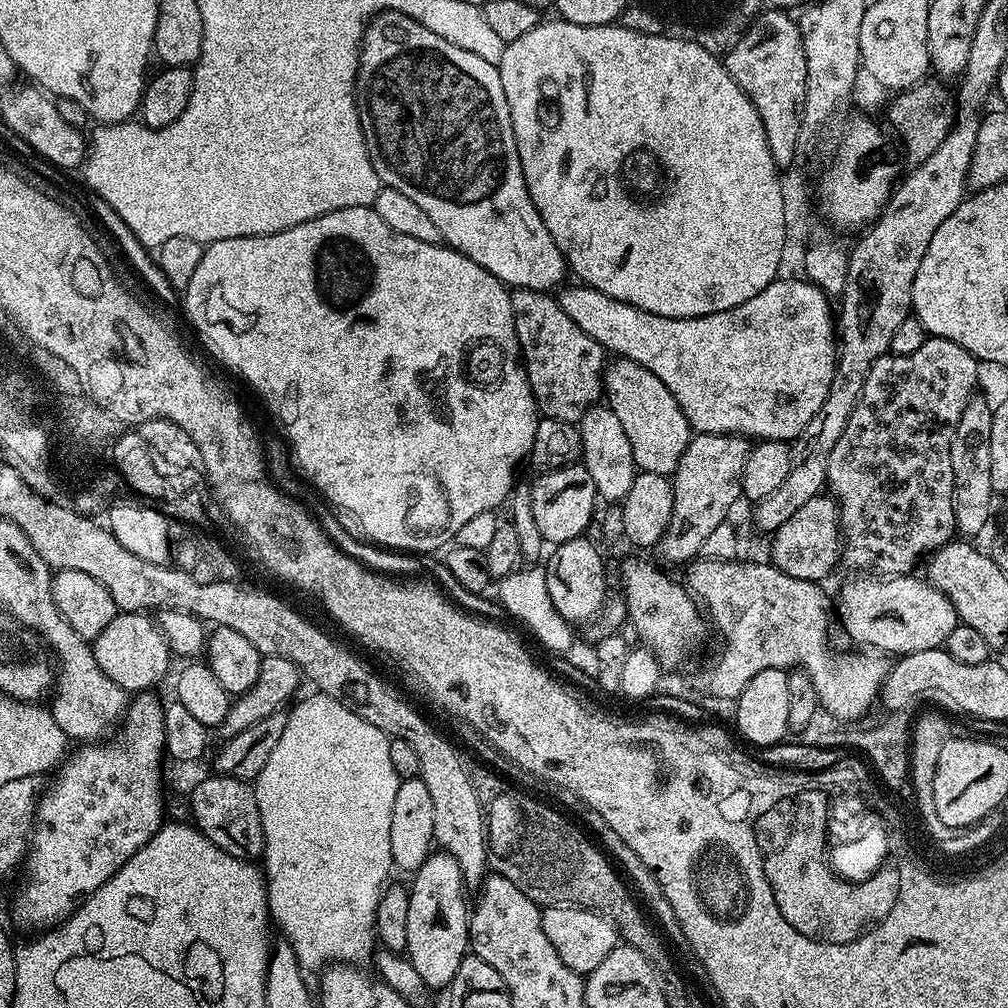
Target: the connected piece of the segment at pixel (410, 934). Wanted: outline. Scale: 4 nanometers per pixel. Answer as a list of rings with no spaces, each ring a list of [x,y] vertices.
[[[436,850],[428,855],[411,880],[406,955],[429,990],[447,989],[458,974],[458,966],[462,966],[464,957],[470,952],[470,904],[464,901],[466,889],[462,870],[449,852]]]

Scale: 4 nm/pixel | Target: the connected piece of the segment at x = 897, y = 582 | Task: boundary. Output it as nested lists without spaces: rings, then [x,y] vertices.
[[[860,574],[855,578],[857,580],[848,580],[841,586],[840,600],[838,596],[834,608],[838,613],[838,624],[844,627],[845,634],[856,643],[853,645],[861,649],[875,650],[877,653],[891,654],[899,658],[918,650],[941,647],[957,626],[957,614],[950,598],[927,579],[919,576],[919,580],[916,574],[887,578],[881,578],[876,574]]]

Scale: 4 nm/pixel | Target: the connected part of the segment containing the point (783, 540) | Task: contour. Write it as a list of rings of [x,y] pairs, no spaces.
[[[821,494],[810,498],[806,506],[800,507],[790,520],[782,523],[774,532],[771,563],[778,570],[790,574],[790,578],[815,580],[824,579],[835,570],[842,560],[842,533],[840,531],[840,506],[831,495]]]

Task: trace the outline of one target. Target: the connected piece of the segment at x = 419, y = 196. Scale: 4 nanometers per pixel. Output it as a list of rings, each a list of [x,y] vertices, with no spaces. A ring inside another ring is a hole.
[[[389,11],[378,12],[368,23],[364,40],[360,44],[359,57],[360,65],[356,71],[356,108],[360,112],[362,134],[368,147],[370,162],[378,174],[381,185],[385,188],[402,190],[402,194],[409,196],[416,205],[422,206],[422,210],[426,210],[427,216],[433,220],[434,226],[438,226],[440,239],[447,247],[478,262],[478,266],[497,276],[509,289],[529,288],[547,293],[559,289],[565,283],[566,261],[558,250],[554,238],[550,238],[550,230],[546,230],[546,222],[542,222],[526,190],[526,182],[518,158],[518,146],[514,142],[510,110],[506,106],[506,90],[502,90],[499,67],[478,58],[478,54],[470,54],[470,50],[462,50],[462,46],[454,46],[446,42],[446,38],[438,38],[438,34],[434,34],[434,30],[426,30],[422,22],[401,12]]]

